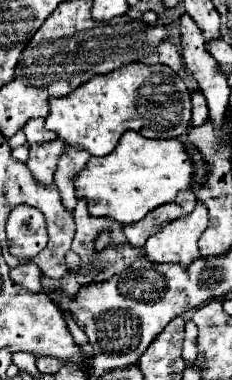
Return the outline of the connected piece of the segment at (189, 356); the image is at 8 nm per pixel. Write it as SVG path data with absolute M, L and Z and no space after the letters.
M196 325L188 327L185 326L185 338L183 342L183 350L182 350L182 357L186 360L186 364L194 364L194 361L197 358L198 349L197 349L197 336L198 336L198 329Z

